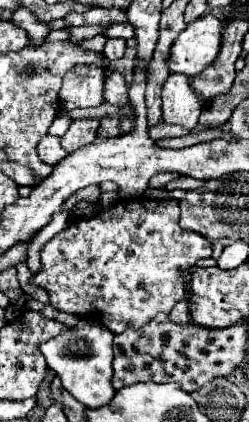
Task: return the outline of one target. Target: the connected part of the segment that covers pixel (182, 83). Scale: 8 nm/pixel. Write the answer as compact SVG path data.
M172 73L162 85L162 121L194 131L202 105L188 85L188 77Z

